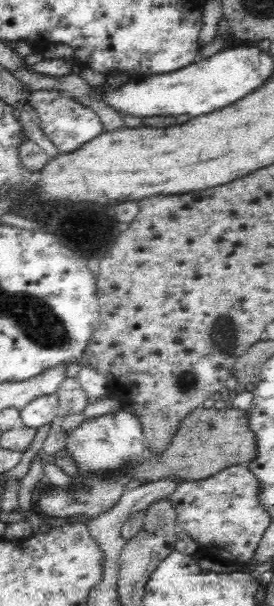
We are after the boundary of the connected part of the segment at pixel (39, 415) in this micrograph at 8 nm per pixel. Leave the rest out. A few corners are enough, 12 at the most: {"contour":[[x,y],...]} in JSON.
{"contour":[[56,394],[20,409],[20,423],[37,430],[57,417]]}

